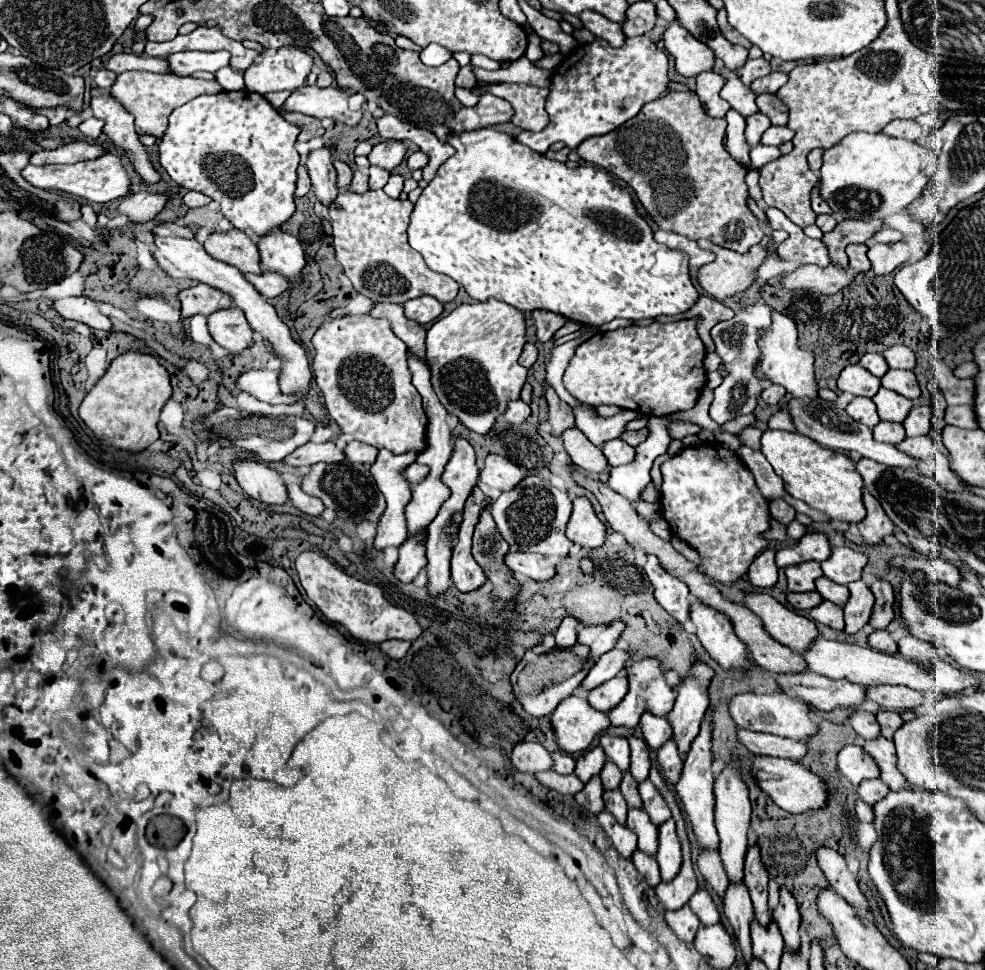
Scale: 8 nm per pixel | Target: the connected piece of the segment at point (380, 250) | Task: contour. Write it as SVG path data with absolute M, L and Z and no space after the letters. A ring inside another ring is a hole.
M348 188L342 190L330 206L336 260L352 286L374 302L404 304L416 296L428 294L446 304L456 298L458 284L452 278L430 270L422 254L408 244L406 228L412 210L414 204L410 200L394 200L386 196L384 190L370 190L364 194L356 194Z

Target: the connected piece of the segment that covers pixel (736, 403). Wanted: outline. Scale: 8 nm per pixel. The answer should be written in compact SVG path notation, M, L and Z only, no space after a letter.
M750 304L744 306L732 320L720 322L712 328L712 338L716 342L716 352L722 358L722 364L726 366L728 374L724 376L722 384L714 390L714 402L710 406L710 418L718 424L724 424L736 416L750 414L756 408L758 394L762 392L762 384L756 378L756 362L760 360L760 350L758 350L758 332L772 322L770 318L770 306L766 304Z

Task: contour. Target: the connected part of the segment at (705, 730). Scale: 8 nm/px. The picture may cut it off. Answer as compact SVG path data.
M706 714L702 728L700 728L700 734L696 736L696 740L690 746L690 752L686 754L684 774L682 774L680 782L676 784L678 798L684 806L688 820L694 826L698 846L702 850L718 848L718 832L716 832L716 826L714 826L714 804L716 804L716 800L714 800L714 776L712 776L712 760L714 760L714 756L712 756L712 728L714 728L712 714Z

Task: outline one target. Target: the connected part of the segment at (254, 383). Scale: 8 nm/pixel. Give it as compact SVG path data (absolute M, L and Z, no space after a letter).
M250 370L238 378L238 388L250 392L268 404L294 404L300 400L298 394L282 394L278 386L278 370Z

